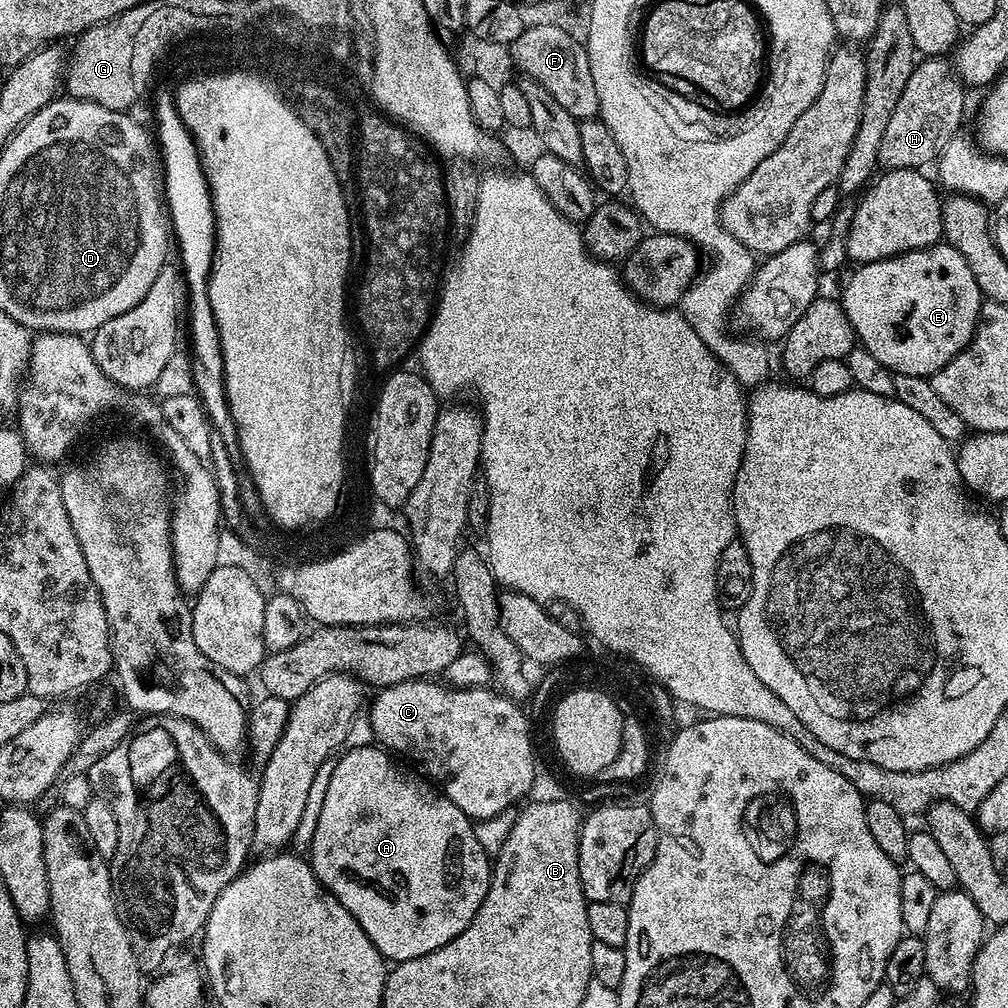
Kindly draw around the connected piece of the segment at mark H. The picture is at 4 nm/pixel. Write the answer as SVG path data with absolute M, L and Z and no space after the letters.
M924 58L915 65L883 131L879 163L885 169L927 169L927 164L935 165L939 161L944 147L961 131L966 88L958 79L953 65L946 61L944 58Z

